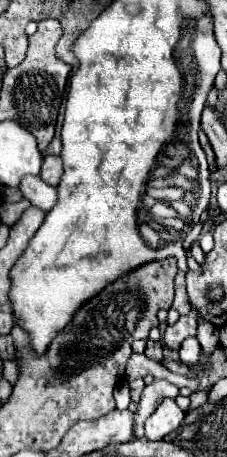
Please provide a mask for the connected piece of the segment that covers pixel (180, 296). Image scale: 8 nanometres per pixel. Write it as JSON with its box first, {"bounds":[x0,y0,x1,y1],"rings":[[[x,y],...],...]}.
{"bounds":[174,271,192,315],"rings":[[[180,271],[174,279],[174,285],[176,285],[176,297],[174,297],[174,309],[180,313],[180,315],[188,315],[192,305],[188,301],[188,293],[186,293],[186,283],[184,283],[184,273]]]}

